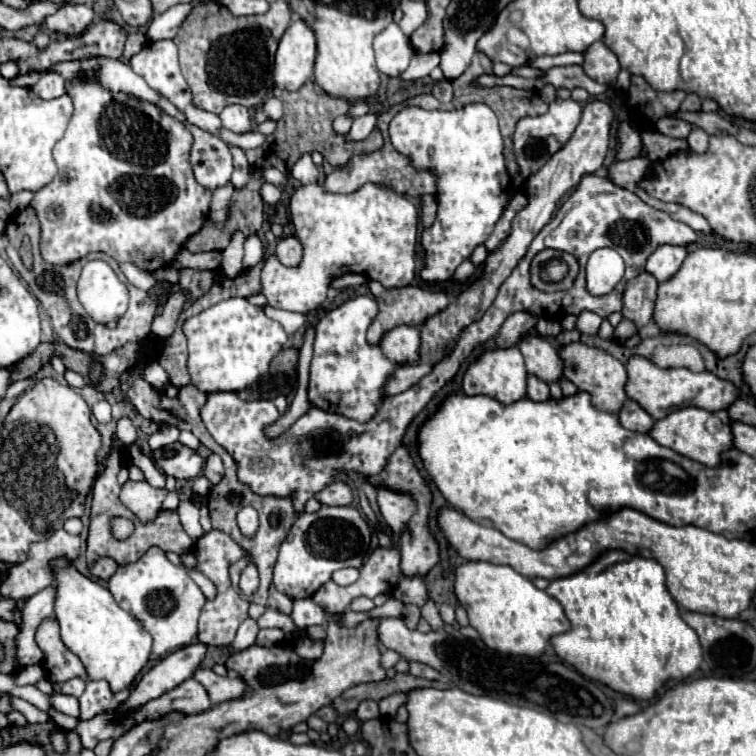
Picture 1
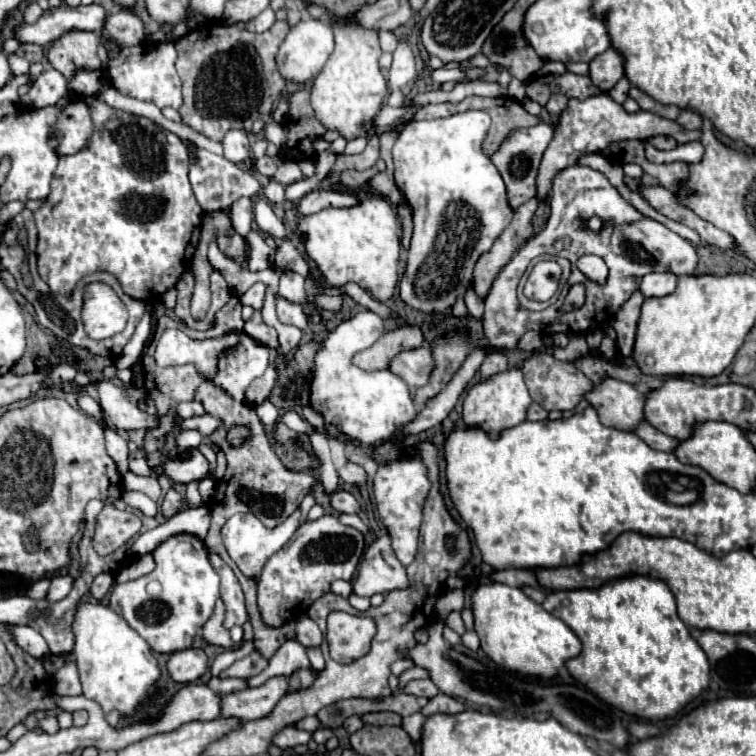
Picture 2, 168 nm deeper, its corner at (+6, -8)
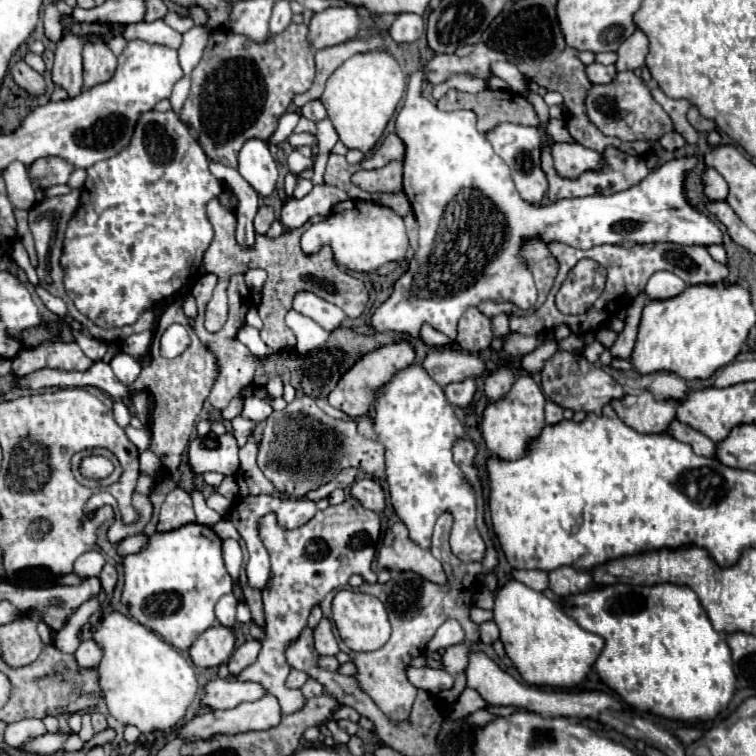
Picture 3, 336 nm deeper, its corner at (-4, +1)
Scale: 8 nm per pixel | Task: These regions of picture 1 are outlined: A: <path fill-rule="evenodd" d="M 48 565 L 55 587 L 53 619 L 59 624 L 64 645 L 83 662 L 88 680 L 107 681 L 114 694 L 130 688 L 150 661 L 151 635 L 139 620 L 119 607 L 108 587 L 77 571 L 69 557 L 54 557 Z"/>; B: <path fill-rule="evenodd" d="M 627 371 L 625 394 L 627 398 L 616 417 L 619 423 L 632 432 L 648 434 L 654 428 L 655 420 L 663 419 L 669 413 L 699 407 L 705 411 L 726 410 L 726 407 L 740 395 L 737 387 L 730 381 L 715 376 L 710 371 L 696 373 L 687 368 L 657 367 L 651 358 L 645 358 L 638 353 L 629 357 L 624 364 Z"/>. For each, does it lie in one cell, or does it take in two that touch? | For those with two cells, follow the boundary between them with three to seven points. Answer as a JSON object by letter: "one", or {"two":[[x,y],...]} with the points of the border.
{"A":"one","B":{"two":[[628,399],[632,398],[656,419]]}}

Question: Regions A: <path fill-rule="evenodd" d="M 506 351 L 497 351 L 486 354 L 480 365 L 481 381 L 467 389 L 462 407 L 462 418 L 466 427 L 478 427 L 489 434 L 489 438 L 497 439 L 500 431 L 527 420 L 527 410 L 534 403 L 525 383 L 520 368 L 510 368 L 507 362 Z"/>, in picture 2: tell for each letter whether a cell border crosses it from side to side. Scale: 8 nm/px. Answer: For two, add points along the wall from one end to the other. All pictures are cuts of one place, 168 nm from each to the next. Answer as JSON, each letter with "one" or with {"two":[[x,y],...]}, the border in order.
{"A":{"two":[[510,368],[495,374],[481,380]]}}

